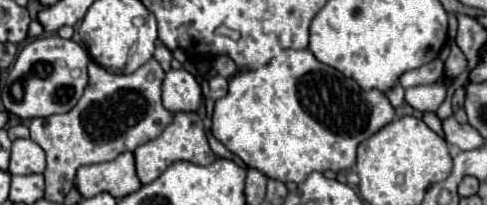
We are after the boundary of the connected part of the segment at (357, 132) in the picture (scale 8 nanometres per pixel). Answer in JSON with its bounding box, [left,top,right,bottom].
[212,50,394,184]

